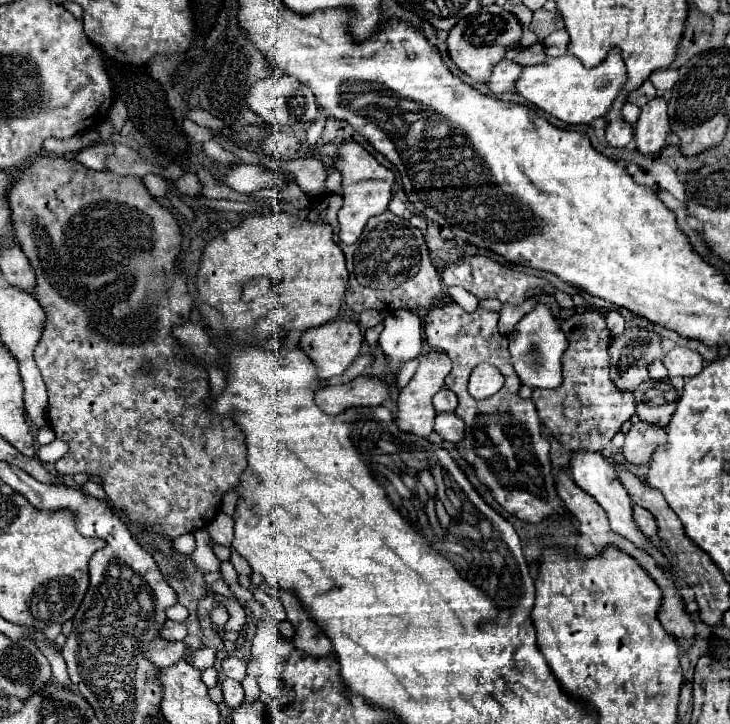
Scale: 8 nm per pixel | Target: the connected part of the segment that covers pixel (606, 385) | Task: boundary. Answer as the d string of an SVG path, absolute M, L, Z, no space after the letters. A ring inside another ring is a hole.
M599 312L575 314L561 322L561 330L569 338L569 348L563 356L563 384L555 390L533 390L541 422L561 442L565 450L605 450L621 424L635 414L635 398L631 392L615 390L609 378L609 342L611 332L605 326L605 316Z

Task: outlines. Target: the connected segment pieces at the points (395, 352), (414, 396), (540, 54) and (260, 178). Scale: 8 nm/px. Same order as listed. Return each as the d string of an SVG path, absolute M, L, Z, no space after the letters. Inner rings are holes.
M395 310L385 318L385 330L379 336L379 344L387 358L385 378L393 380L403 362L419 356L421 338L421 318L409 310Z
M427 352L419 358L419 368L415 372L415 376L411 378L411 382L399 392L399 400L397 400L397 426L403 432L411 432L415 436L421 438L429 438L429 434L433 432L433 420L435 420L435 408L431 404L431 398L443 388L443 380L445 376L451 372L451 360L445 352Z
M533 44L529 48L523 48L513 58L513 62L517 62L519 66L533 66L533 64L539 64L543 60L545 60L545 48L543 48L543 44Z
M241 164L235 166L231 170L227 170L225 174L225 184L237 192L243 194L251 194L255 190L267 188L267 186L275 186L277 178L267 172L263 166L255 166L255 164Z

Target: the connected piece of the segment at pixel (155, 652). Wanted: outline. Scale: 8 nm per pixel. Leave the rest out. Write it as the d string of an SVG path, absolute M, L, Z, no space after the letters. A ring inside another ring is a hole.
M157 638L155 642L147 644L147 654L149 654L149 662L161 670L177 664L181 658L187 658L189 650L183 642L169 642L169 640Z

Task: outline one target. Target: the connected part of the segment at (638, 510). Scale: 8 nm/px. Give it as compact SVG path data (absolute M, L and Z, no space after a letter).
M633 504L633 520L637 524L637 528L647 536L647 538L655 538L657 536L657 526L655 526L655 518L641 506Z

